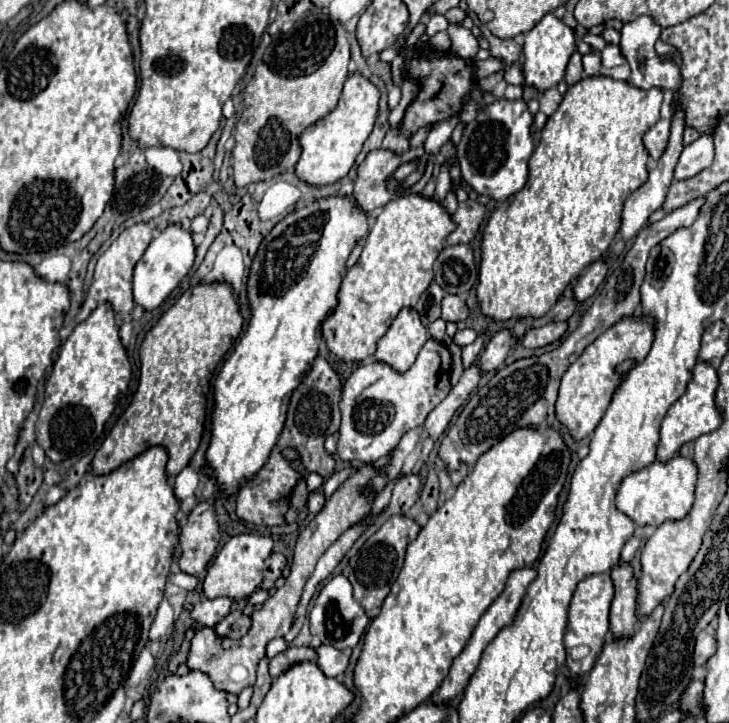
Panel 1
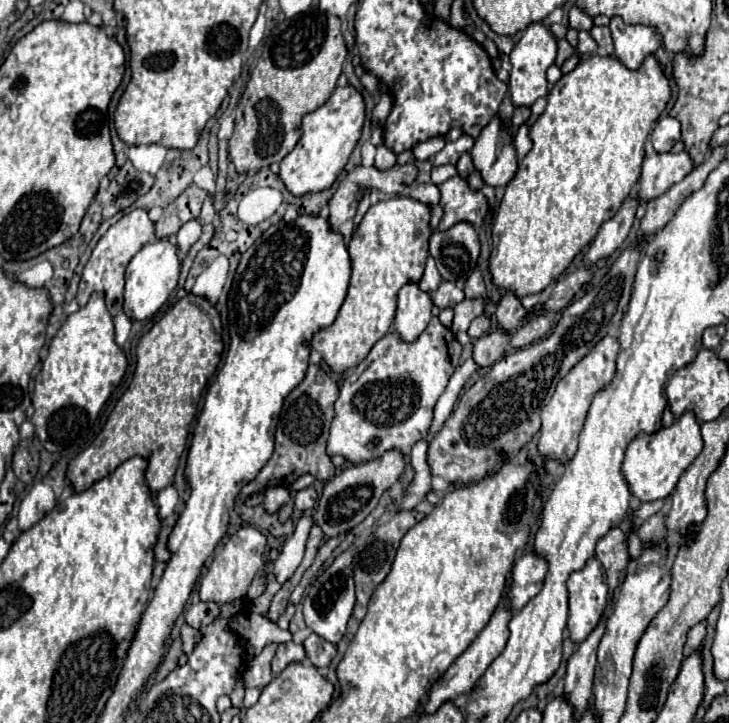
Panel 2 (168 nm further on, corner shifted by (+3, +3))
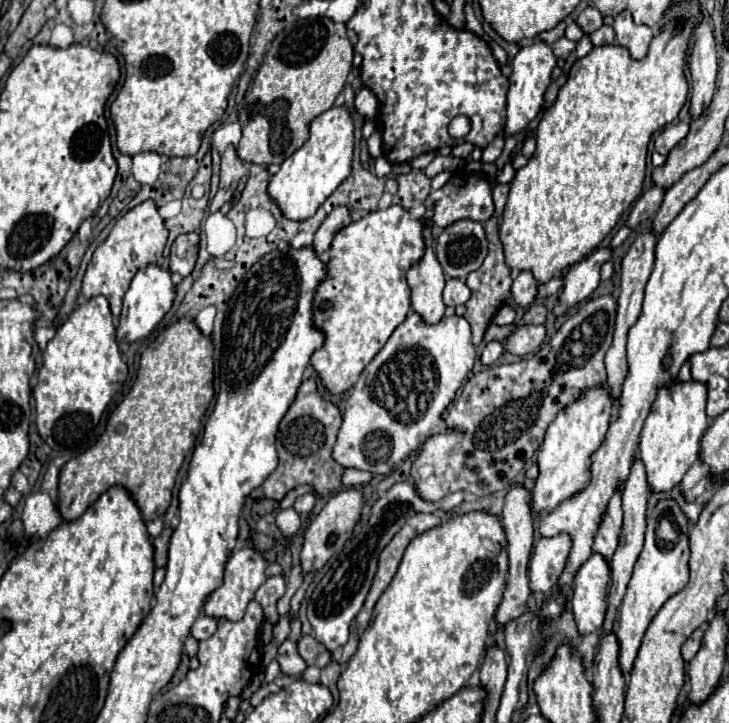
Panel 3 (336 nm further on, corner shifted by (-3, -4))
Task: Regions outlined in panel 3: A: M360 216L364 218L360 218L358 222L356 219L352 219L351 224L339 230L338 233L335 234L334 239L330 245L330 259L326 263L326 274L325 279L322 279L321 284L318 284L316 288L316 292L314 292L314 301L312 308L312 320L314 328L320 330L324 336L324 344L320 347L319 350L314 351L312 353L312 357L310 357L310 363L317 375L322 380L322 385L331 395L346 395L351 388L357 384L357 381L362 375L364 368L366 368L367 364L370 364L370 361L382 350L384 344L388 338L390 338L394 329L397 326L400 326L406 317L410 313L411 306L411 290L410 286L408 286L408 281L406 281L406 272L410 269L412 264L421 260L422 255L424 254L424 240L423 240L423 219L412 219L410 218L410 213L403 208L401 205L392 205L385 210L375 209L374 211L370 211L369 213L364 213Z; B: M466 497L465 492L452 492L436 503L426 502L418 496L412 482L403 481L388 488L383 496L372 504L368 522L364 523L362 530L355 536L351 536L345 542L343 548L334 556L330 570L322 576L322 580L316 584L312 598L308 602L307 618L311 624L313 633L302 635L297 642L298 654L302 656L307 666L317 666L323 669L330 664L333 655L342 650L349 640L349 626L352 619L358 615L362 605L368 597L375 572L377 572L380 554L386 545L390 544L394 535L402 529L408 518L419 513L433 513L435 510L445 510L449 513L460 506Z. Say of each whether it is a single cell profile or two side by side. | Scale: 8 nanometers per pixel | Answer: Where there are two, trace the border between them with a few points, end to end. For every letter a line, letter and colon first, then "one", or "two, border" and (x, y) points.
A: one
B: two, border (312, 634), (322, 644), (332, 655)

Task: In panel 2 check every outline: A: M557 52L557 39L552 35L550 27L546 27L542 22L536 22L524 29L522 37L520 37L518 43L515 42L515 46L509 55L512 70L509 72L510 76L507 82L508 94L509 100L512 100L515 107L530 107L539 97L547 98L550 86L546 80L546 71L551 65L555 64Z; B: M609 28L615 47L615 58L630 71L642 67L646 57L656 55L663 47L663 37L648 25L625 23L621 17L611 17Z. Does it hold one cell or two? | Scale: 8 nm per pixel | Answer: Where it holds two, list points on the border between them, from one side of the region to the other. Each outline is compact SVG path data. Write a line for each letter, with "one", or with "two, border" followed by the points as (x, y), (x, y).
A: one
B: one

